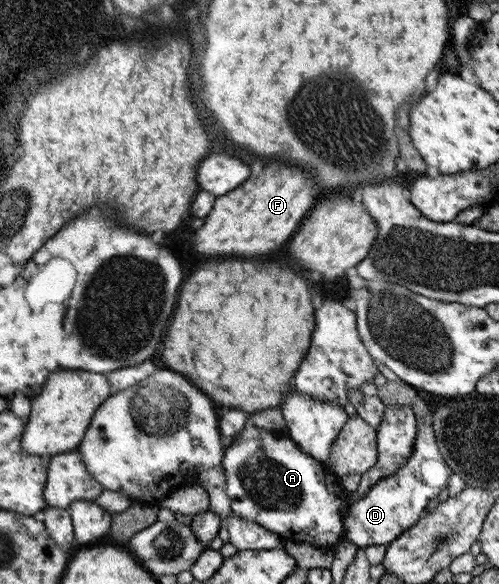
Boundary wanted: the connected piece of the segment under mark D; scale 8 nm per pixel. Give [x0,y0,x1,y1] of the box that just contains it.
[342,413,451,547]

